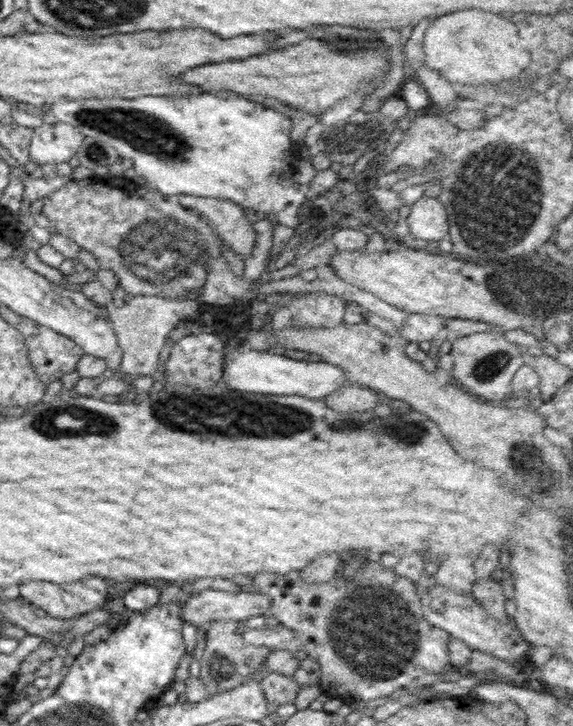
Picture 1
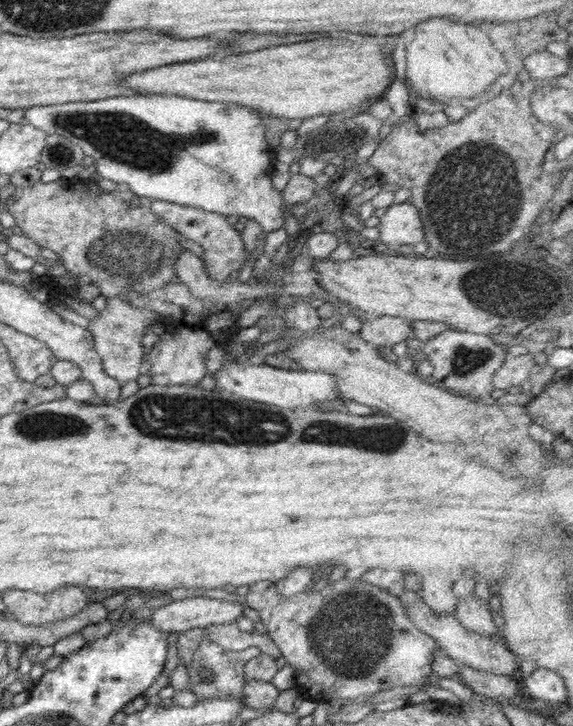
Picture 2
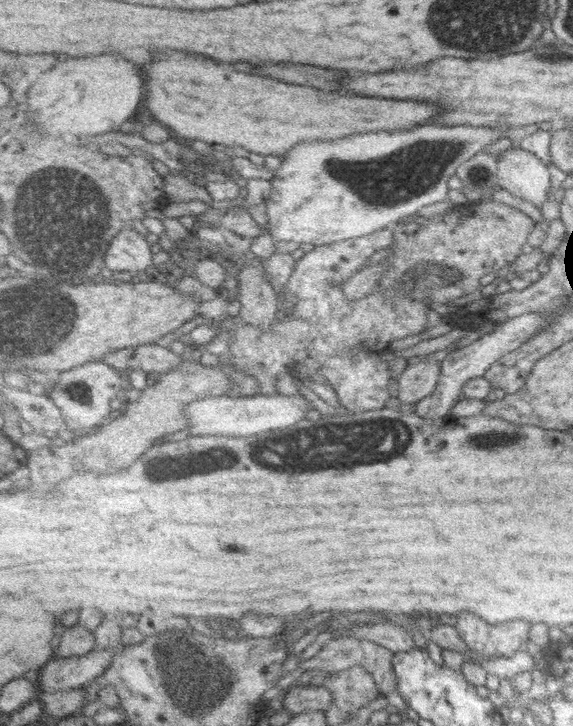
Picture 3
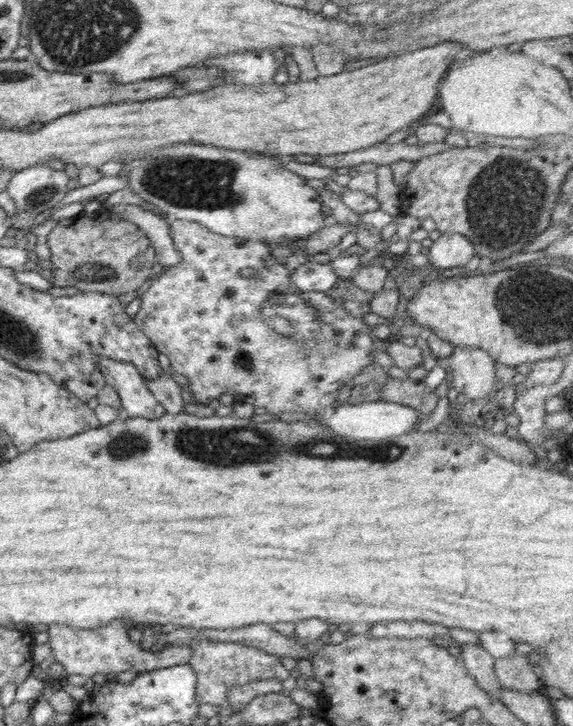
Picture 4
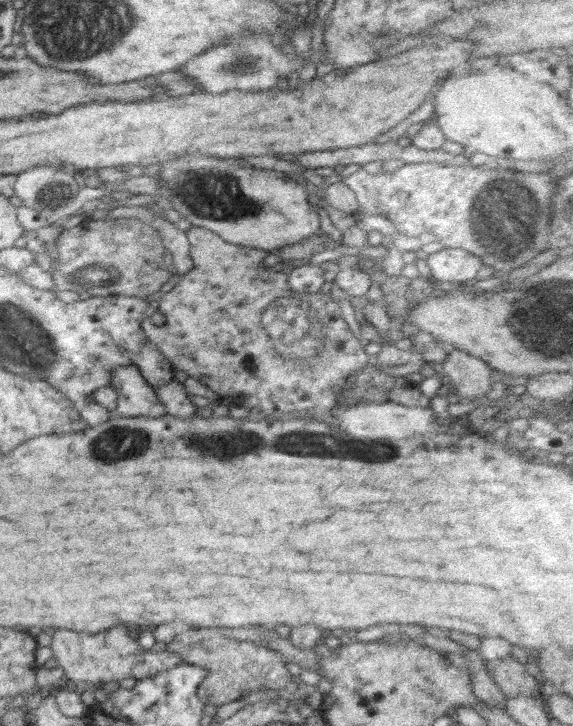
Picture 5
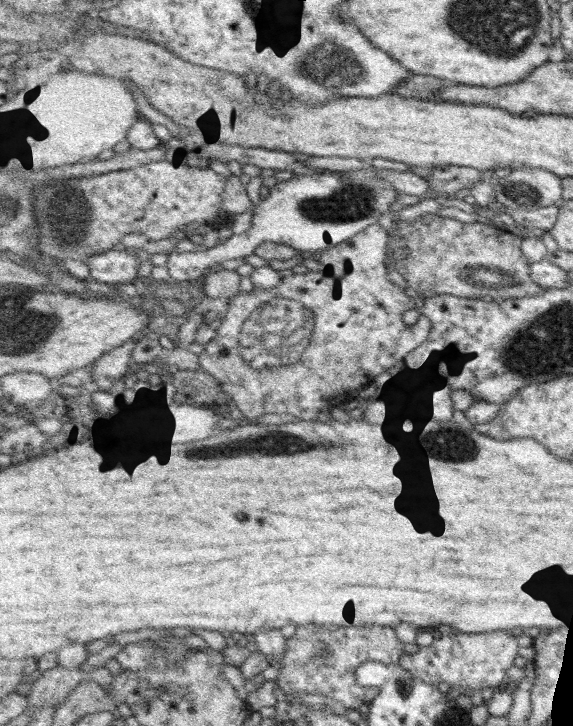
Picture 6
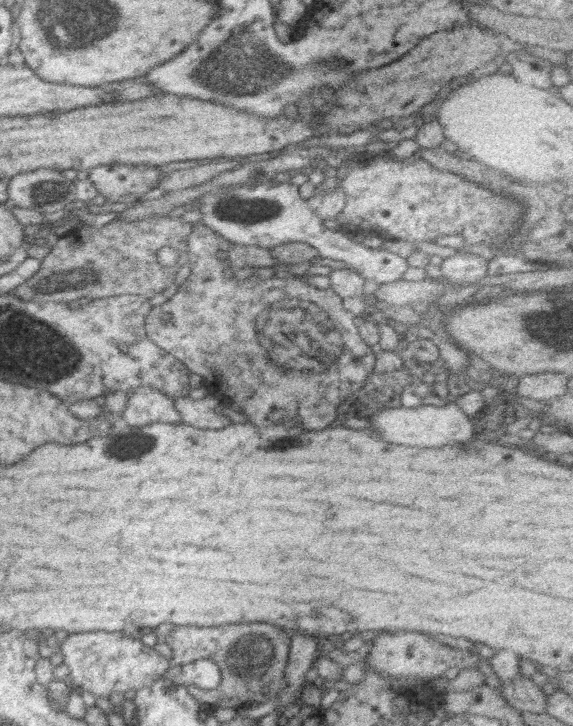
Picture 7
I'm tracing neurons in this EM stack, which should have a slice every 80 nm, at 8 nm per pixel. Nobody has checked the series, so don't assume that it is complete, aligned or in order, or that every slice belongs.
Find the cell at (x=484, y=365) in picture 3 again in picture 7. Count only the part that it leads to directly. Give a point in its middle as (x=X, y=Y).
(x=145, y=406)

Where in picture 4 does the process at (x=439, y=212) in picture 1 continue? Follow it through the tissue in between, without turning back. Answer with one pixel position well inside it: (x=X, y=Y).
(x=448, y=250)

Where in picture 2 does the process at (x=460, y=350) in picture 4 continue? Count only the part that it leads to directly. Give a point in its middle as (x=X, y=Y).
(x=465, y=361)

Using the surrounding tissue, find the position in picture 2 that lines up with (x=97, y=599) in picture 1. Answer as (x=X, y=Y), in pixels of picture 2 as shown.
(x=72, y=602)

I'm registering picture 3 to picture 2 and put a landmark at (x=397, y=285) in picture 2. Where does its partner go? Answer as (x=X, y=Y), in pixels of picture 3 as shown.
(x=134, y=312)

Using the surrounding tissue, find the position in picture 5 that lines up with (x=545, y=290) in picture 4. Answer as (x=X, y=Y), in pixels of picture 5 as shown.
(x=552, y=307)

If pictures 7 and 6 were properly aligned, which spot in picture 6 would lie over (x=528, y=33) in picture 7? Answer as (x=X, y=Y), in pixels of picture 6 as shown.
(x=44, y=33)

